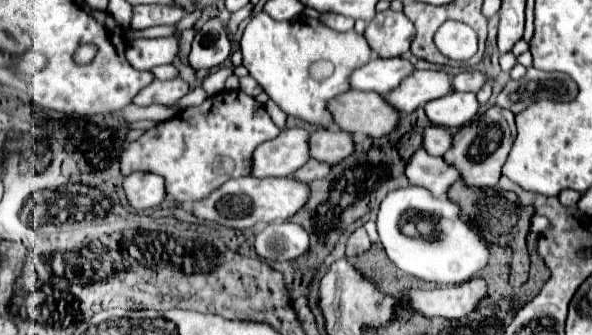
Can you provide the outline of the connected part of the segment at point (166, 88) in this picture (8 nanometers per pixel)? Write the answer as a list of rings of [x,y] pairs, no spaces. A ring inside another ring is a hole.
[[[176,78],[174,80],[154,80],[154,84],[146,86],[138,96],[134,98],[136,106],[150,106],[150,104],[174,104],[184,94],[176,94]]]

